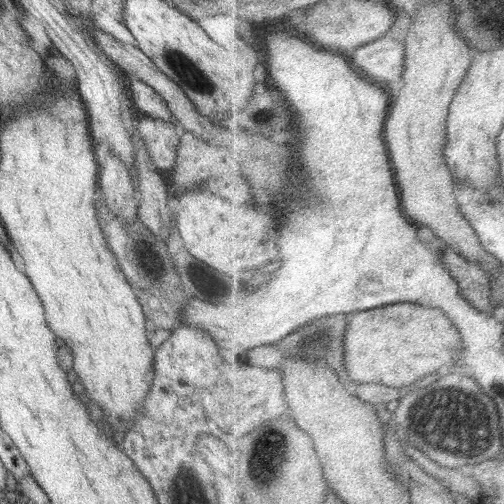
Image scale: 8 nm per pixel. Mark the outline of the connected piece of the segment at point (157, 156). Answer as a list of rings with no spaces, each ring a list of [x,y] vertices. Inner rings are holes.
[[[139,114],[135,128],[153,165],[160,170],[174,169],[181,135],[178,125]]]

